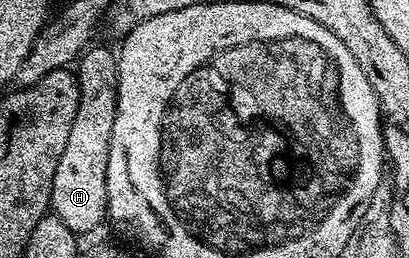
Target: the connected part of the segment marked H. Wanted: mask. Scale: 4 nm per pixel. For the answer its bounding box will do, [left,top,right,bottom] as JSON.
[51,43,119,235]

